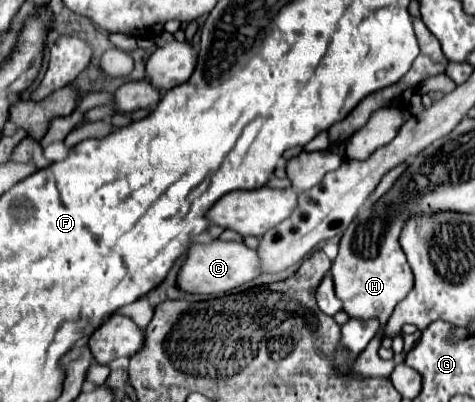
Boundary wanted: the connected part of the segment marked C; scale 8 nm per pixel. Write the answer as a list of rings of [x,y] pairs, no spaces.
[[[213,240],[211,244],[193,244],[193,248],[189,248],[187,260],[179,272],[177,284],[179,288],[191,294],[219,294],[257,278],[259,272],[261,272],[261,266],[259,266],[257,250],[245,246],[243,242]]]

